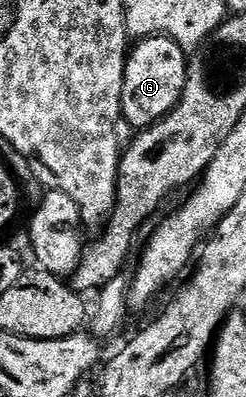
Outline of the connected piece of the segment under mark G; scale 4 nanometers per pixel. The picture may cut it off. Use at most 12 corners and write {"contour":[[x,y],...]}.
{"contour":[[158,35],[125,62],[121,116],[144,131],[181,103],[187,51]]}

